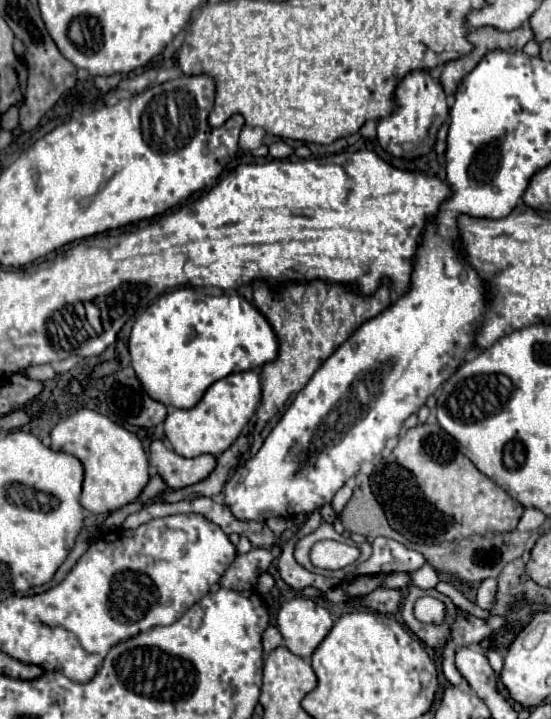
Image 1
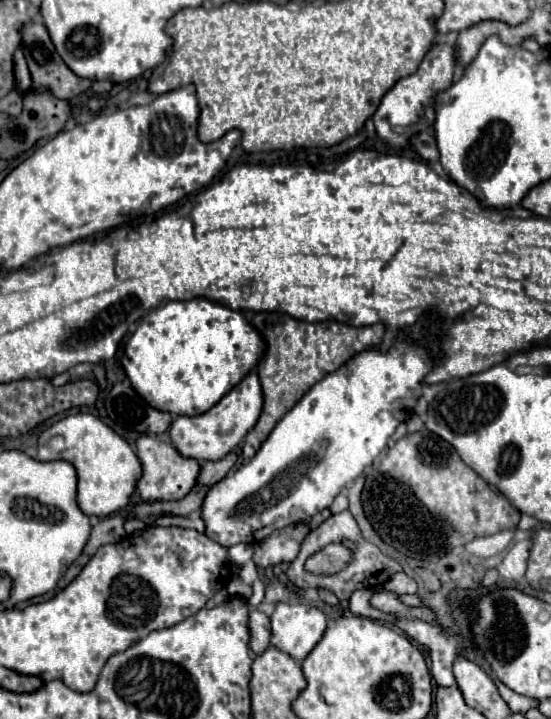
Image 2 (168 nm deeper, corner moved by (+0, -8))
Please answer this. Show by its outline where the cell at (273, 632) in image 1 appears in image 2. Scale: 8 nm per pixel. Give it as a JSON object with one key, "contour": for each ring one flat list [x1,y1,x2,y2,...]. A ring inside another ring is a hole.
{"contour":[[250,609,250,613,248,613,248,631,250,631,248,647,254,655,268,649,268,645,270,645,270,619,262,611]]}

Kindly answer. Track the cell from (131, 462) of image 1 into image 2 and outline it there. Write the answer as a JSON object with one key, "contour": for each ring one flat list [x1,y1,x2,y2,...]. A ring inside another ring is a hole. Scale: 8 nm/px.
{"contour":[[88,412,68,415,64,419,60,419,58,423,50,425,46,431,42,431,38,437,36,459,38,461,64,459,64,461,72,463,78,473,78,505,86,515,96,515,96,517,108,517,108,515,116,513,118,509,126,507,130,501,130,495,136,489,136,481,140,479,140,461,138,461,136,453,132,451,132,447,98,417,94,417]]}

